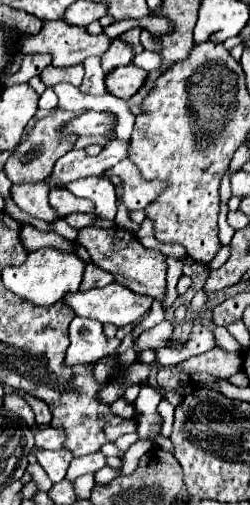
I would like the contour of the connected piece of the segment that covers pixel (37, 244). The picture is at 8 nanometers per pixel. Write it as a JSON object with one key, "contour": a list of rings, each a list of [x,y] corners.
{"contour":[[[29,224],[23,226],[21,230],[21,242],[25,246],[27,252],[33,252],[37,248],[57,248],[57,250],[67,250],[67,252],[73,252],[75,254],[75,242],[67,240],[67,238],[61,238],[59,234],[55,232],[41,232]]]}

